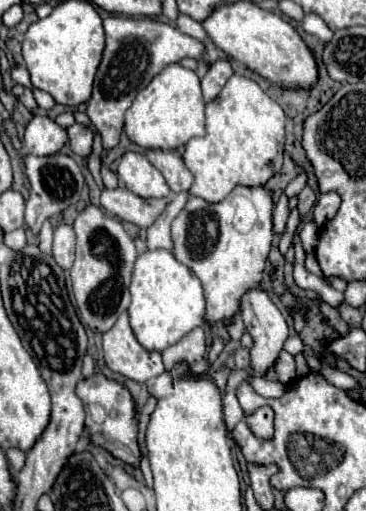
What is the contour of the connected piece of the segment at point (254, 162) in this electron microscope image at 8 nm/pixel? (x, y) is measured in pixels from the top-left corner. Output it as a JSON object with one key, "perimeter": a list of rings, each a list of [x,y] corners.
{"perimeter":[[[231,75],[215,101],[205,107],[207,135],[191,139],[183,159],[195,181],[191,195],[207,203],[223,201],[235,185],[265,185],[283,165],[285,113],[271,101],[261,87],[241,75]]]}

